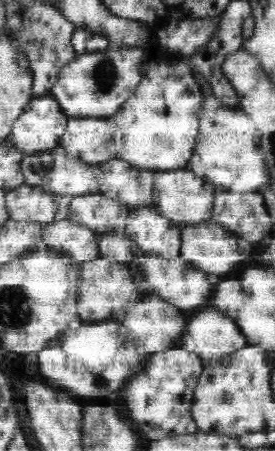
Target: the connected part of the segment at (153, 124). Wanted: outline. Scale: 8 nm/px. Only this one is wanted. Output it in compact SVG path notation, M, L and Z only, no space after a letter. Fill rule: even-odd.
M175 58L171 61L173 61L173 65L163 61L154 61L148 65L146 73L133 91L133 95L113 115L122 143L120 158L143 170L181 169L189 163L197 143L199 115L202 115L201 103L205 101L205 89L201 89L201 85L197 87L195 79L198 77L195 77L195 73L187 61L183 58Z

